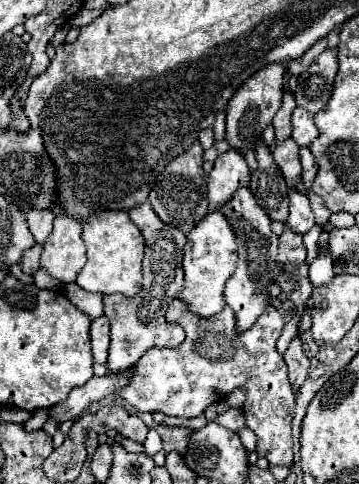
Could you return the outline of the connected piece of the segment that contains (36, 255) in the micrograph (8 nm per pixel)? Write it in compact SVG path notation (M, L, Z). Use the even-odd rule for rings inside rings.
M38 243L32 245L30 249L26 249L26 251L22 253L20 267L22 267L24 273L34 275L34 273L38 271L38 267L40 267L40 253L42 253L42 245L38 245Z

